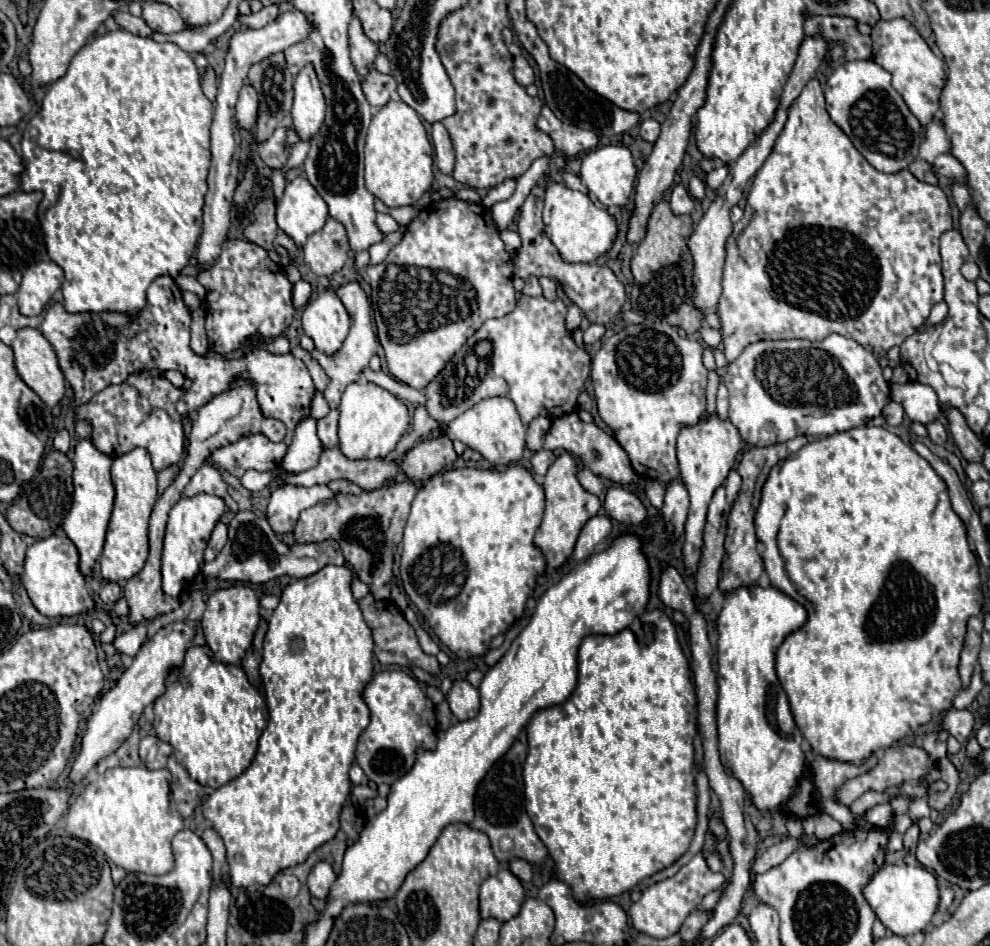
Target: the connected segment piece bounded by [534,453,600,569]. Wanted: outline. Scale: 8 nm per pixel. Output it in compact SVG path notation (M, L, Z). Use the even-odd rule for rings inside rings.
M562 453L556 459L556 463L552 463L552 467L544 477L542 487L546 493L546 511L544 511L544 521L536 531L534 545L542 551L548 569L558 569L572 555L584 523L598 513L600 501L596 495L588 493L576 479L576 457L570 453Z

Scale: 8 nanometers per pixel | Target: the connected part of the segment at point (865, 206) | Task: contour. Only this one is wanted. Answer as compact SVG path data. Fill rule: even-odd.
M810 79L802 93L788 107L788 119L784 123L782 133L776 139L776 145L770 157L764 161L762 169L756 173L752 191L746 197L744 217L734 225L732 235L726 239L726 265L722 277L722 297L718 305L718 315L722 319L722 339L724 339L724 355L732 363L740 357L740 353L756 341L762 339L808 339L820 341L830 333L840 333L858 341L864 349L872 351L878 357L884 357L890 347L904 343L906 337L916 333L916 329L926 321L930 309L942 301L942 267L938 253L938 239L944 231L952 229L950 203L946 193L936 187L918 181L910 171L900 171L896 175L886 175L876 171L862 153L852 145L848 135L840 131L840 127L830 119L824 103L824 91L818 79Z

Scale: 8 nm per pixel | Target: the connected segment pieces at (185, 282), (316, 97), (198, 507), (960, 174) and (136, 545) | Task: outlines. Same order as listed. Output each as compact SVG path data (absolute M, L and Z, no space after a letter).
M180 275L180 277L176 279L176 283L182 291L196 293L200 299L204 299L204 295L206 295L204 287L202 287L194 277L182 277L182 275Z
M308 63L294 81L294 105L292 105L292 119L294 129L300 139L312 139L320 125L324 123L326 113L326 99L316 77L316 69Z
M200 493L194 497L182 497L170 511L166 535L164 535L164 551L162 551L162 589L170 597L178 597L182 589L198 575L200 565L204 561L204 549L210 539L214 525L220 521L226 511L224 499L208 493Z
M944 153L944 155L938 155L934 159L934 163L930 163L932 171L938 175L938 177L950 177L958 183L962 183L966 179L966 173L964 169L960 167L960 163L950 155L950 153Z
M136 447L112 461L110 475L116 489L116 497L104 551L100 557L100 567L102 577L106 581L126 581L144 567L148 557L148 519L158 497L156 471L152 469L148 451L144 447Z

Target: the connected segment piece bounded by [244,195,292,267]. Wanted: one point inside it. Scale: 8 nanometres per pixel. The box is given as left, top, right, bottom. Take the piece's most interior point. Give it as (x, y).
(262, 231)

